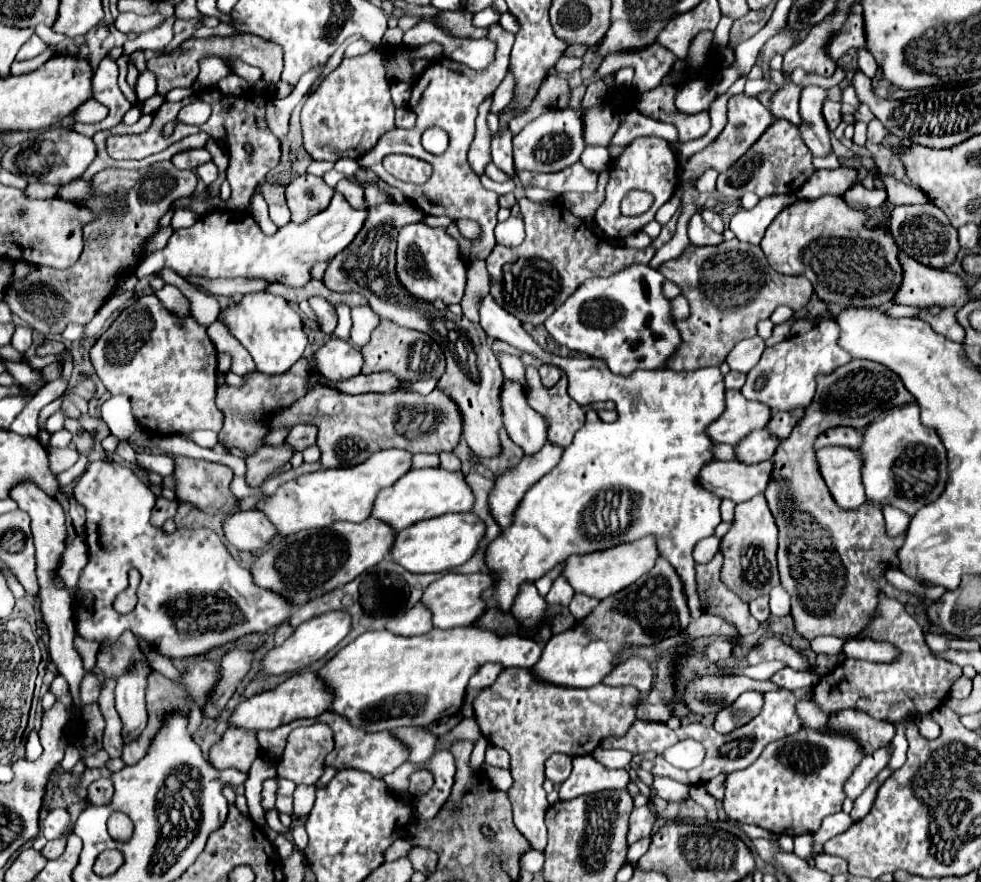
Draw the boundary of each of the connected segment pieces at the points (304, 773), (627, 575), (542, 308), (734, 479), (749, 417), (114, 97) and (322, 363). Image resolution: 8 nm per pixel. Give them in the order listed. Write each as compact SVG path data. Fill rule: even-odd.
M315 722L313 726L295 728L287 738L287 748L281 756L281 764L277 764L277 776L287 778L299 784L315 784L323 774L323 758L333 750L333 732L327 724Z
M649 536L649 538L635 540L633 544L621 544L611 550L601 550L601 552L581 554L581 556L571 554L565 560L561 576L567 578L567 582L573 586L573 590L577 594L587 594L591 598L607 598L611 594L617 594L619 590L631 586L643 574L647 574L653 568L657 556L659 554L655 548L655 540Z
M521 198L519 210L527 230L523 244L515 248L495 246L487 258L487 270L491 276L491 296L521 322L543 324L585 280L613 276L631 264L649 264L655 254L653 246L645 250L619 246L615 254L601 254L601 242L585 222L559 204L537 204Z
M711 460L707 462L697 476L697 482L715 492L719 498L729 498L733 502L745 502L757 492L763 492L769 482L771 462L759 462L753 466L741 462L721 462Z
M727 390L723 414L707 426L705 434L713 442L735 446L751 430L765 428L765 424L769 422L769 416L771 416L771 410L765 408L763 404L745 400L745 396L741 396L739 390Z
M103 58L95 76L93 76L93 98L99 100L101 104L105 104L109 108L109 114L105 120L97 122L97 124L81 124L77 122L73 126L73 130L85 136L93 136L99 130L111 128L115 124L119 124L125 116L125 112L131 108L131 103L125 98L118 85L117 64L111 58Z
M331 338L325 346L321 346L313 356L315 370L331 380L345 380L361 372L361 354L349 342Z

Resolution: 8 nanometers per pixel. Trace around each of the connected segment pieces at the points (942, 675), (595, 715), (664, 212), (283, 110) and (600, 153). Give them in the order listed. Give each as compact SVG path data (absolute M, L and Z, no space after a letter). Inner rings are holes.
M883 592L877 594L876 614L865 627L866 638L873 641L891 642L901 654L889 662L845 660L835 672L823 676L813 690L813 700L821 704L825 712L837 712L843 708L861 710L875 720L897 722L907 714L931 712L947 696L951 682L961 676L961 668L943 658L937 658L925 642L921 626L907 614L905 606L897 598L889 598Z
M505 668L497 680L483 688L473 702L475 708L475 720L483 732L483 736L491 744L501 744L509 756L511 756L511 776L513 776L513 786L509 788L507 796L513 806L513 822L515 828L527 838L529 846L533 850L543 852L547 844L547 828L543 822L543 816L549 808L549 802L545 798L543 783L545 780L545 760L555 754L563 752L569 756L577 754L589 754L593 752L599 742L607 736L623 736L627 728L635 720L635 702L639 698L639 690L631 686L621 686L621 688L611 688L597 684L593 688L581 690L581 688L553 688L553 684L541 684L539 680L533 680L531 672L525 668Z
M673 196L667 203L665 203L656 213L655 220L663 226L675 214L677 207L681 204L681 200Z
M326 65L313 68L311 74L304 74L288 97L273 99L271 102L267 102L266 120L267 124L269 124L269 129L275 136L278 136L280 139L287 136L289 120L293 109L303 99L311 85L321 78L325 67Z
M587 146L585 152L581 154L581 164L585 164L585 168L595 170L595 172L607 170L609 168L607 148L603 148L603 146Z

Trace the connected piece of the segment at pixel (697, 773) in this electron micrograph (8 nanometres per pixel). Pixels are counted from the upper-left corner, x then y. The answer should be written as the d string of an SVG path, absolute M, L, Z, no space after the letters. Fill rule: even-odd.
M781 688L777 692L767 692L763 710L749 724L745 724L741 728L735 728L729 734L719 734L713 728L707 728L707 726L703 726L699 722L691 722L691 726L681 726L677 730L671 730L665 724L653 724L651 726L651 724L635 722L627 734L643 734L643 740L659 740L657 742L657 756L653 760L649 760L649 762L641 762L643 770L653 772L657 776L673 778L673 780L683 782L687 786L693 786L693 784L703 784L703 782L707 782L707 780L711 780L711 778L715 778L719 774L729 774L729 772L735 772L735 770L741 770L741 768L753 764L753 760L757 760L757 756L763 752L763 748L765 748L765 744L769 744L769 740L779 740L781 736L791 736L793 732L797 732L797 728L801 728L801 722L797 720L795 704L797 704L797 698L789 690ZM685 738L693 738L693 740L697 740L697 742L701 742L705 746L703 764L693 768L693 770L679 770L679 768L671 766L663 758L663 752L669 746L673 746L673 744L677 744L679 740L685 740Z

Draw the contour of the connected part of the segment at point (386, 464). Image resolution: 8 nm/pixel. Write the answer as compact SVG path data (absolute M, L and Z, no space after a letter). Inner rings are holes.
M381 450L373 454L363 464L351 468L331 468L317 470L311 474L301 474L299 480L285 482L269 498L261 498L255 506L257 512L265 514L275 526L277 536L289 536L299 530L327 528L333 522L361 522L369 518L373 500L381 488L387 488L411 470L411 454L405 450Z

